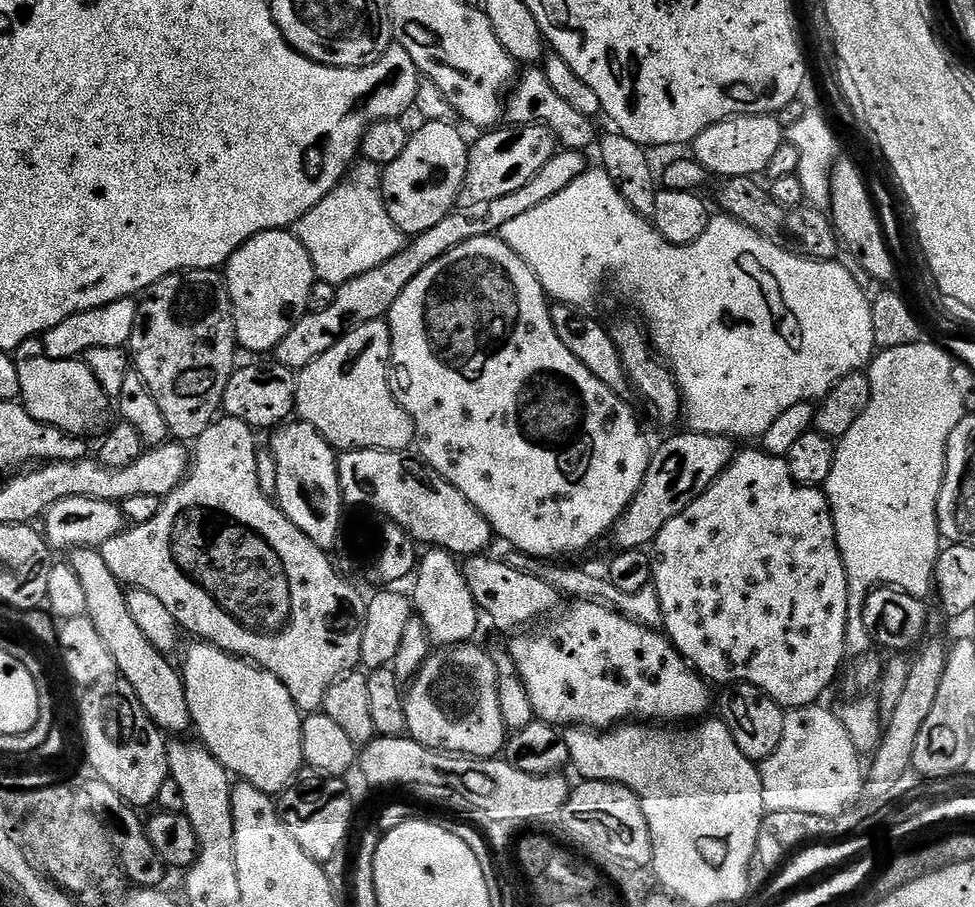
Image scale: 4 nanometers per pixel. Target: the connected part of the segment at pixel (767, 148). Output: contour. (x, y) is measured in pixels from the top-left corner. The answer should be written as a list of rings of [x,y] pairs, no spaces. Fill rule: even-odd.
[[[775,115],[766,116],[727,116],[722,122],[702,130],[690,145],[691,155],[716,178],[729,176],[751,176],[767,173],[770,158],[778,146],[786,142],[786,128]]]

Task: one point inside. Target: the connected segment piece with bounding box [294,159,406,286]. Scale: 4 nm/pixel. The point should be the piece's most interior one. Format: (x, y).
(350, 231)

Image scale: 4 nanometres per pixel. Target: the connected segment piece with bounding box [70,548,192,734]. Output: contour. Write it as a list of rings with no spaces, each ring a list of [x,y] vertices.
[[[73,548],[70,552],[70,563],[74,574],[78,574],[86,593],[86,610],[90,622],[98,629],[98,638],[106,642],[106,650],[110,650],[110,658],[114,658],[116,672],[130,686],[134,686],[134,694],[138,694],[138,702],[142,702],[142,710],[150,714],[150,718],[165,734],[182,734],[185,729],[192,728],[190,706],[186,702],[184,678],[179,667],[171,664],[169,657],[159,652],[142,634],[142,629],[134,623],[128,605],[128,592],[114,574],[110,574],[110,566],[95,548]]]

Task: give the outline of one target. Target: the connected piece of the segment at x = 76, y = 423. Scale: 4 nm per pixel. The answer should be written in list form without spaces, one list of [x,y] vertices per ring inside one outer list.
[[[36,338],[24,342],[14,355],[18,366],[20,400],[32,418],[78,437],[89,436],[100,429],[103,431],[109,425],[111,399],[81,359],[52,359],[45,353],[43,343]]]

